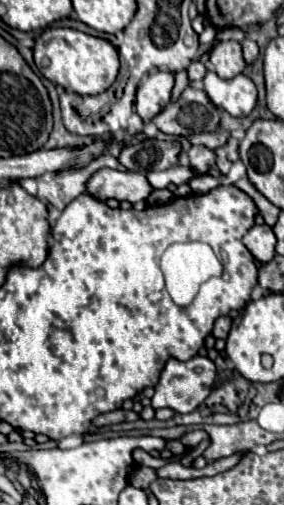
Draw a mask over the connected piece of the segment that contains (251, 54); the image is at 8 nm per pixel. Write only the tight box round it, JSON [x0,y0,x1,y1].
[241,39,259,65]

